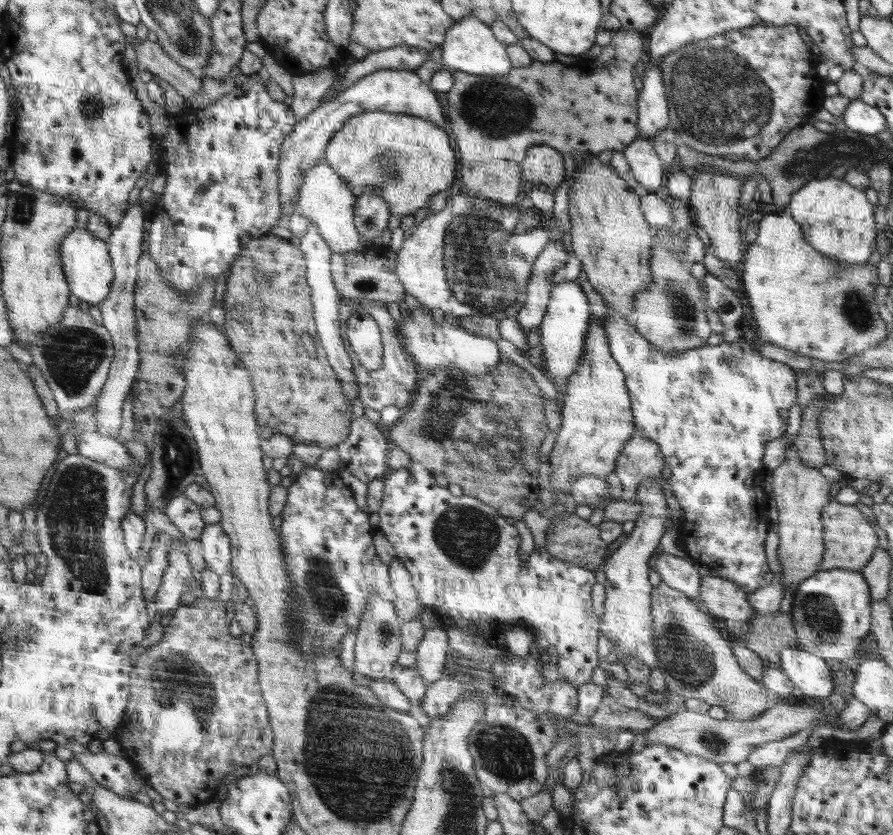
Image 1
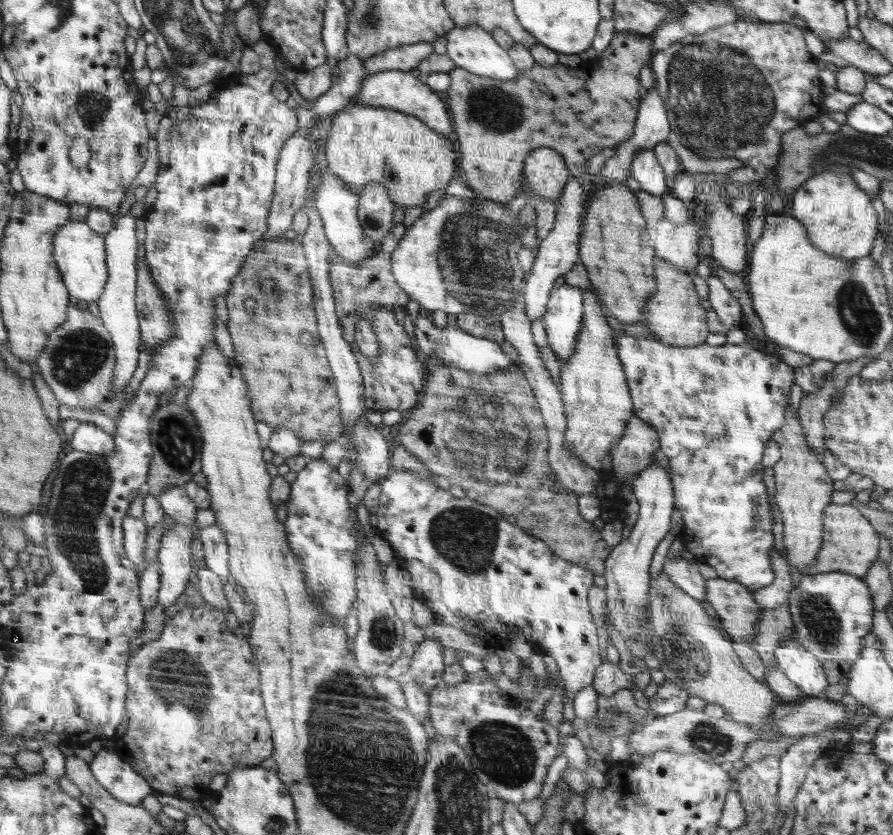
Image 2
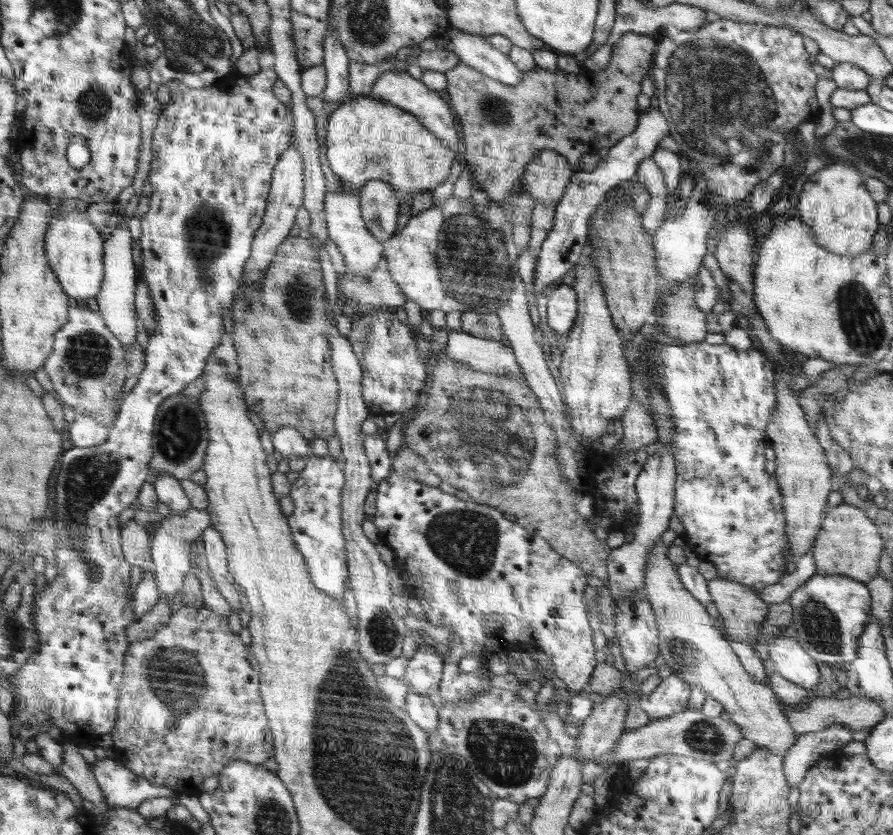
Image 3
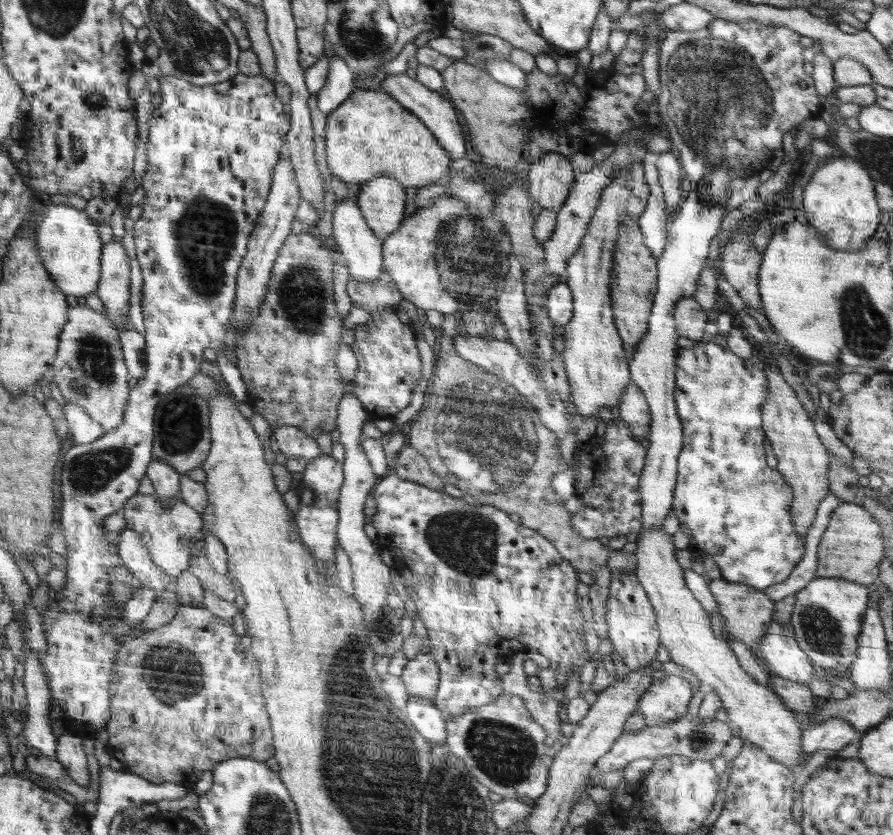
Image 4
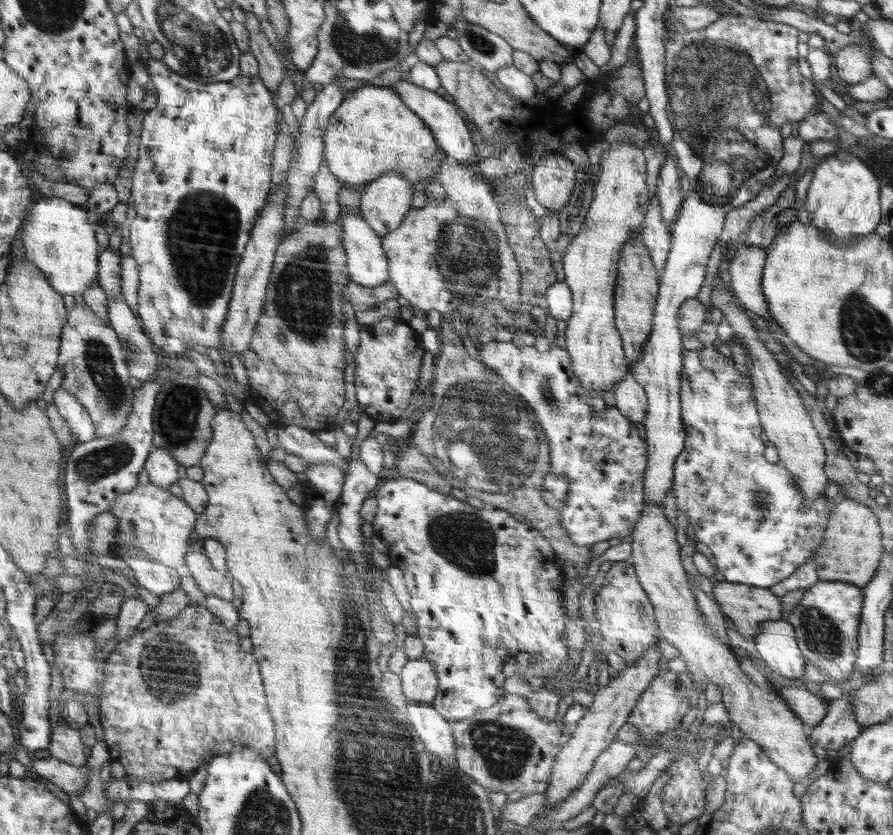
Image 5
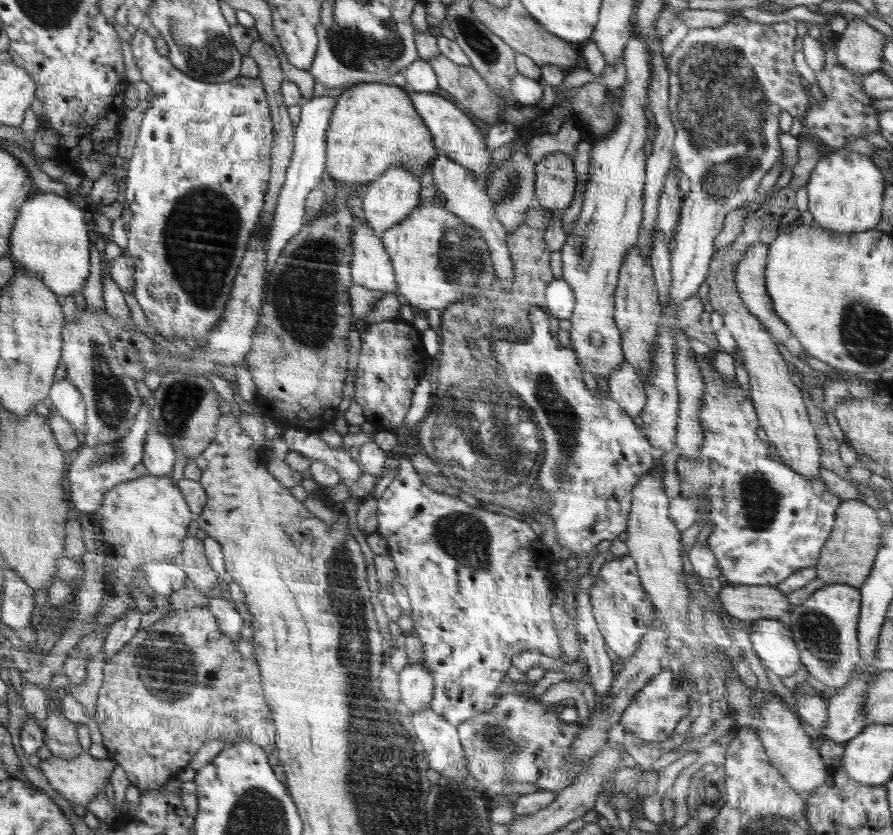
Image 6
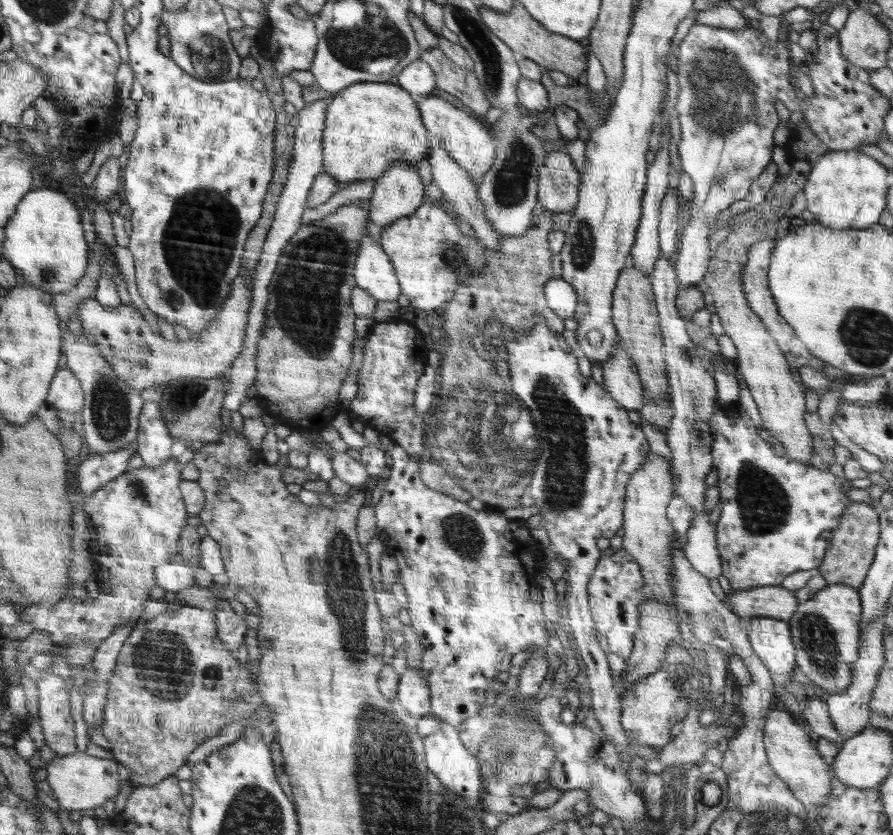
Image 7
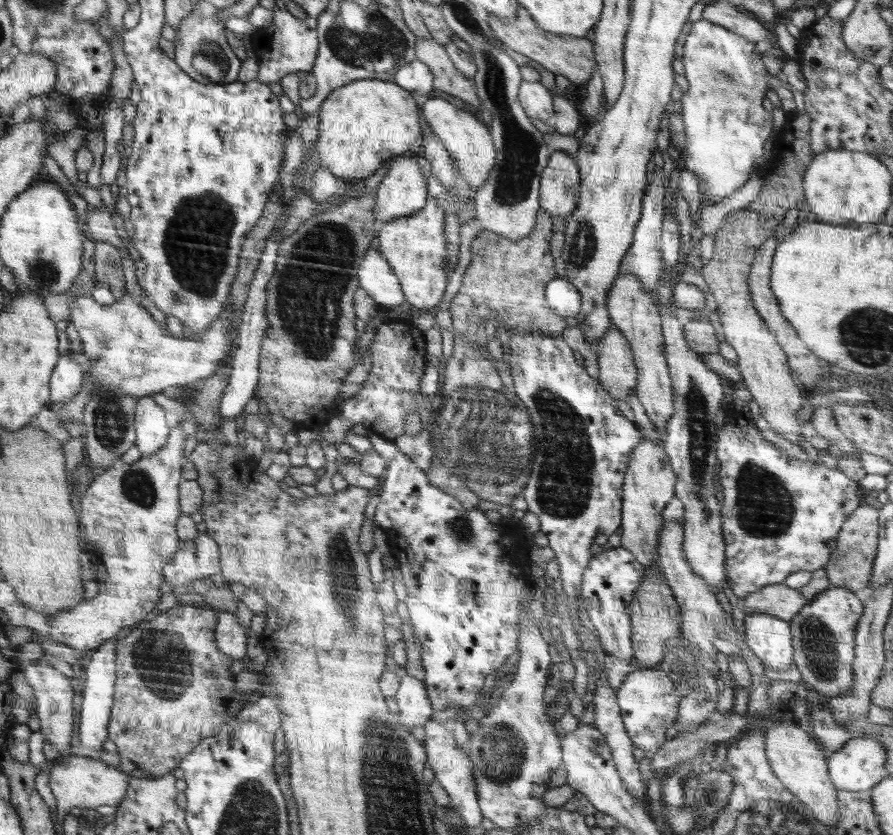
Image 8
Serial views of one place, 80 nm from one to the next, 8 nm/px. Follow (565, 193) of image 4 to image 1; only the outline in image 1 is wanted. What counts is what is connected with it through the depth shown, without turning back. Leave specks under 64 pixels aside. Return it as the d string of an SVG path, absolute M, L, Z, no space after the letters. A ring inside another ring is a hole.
M546 145L531 147L521 165L526 180L554 194L566 174L562 154Z

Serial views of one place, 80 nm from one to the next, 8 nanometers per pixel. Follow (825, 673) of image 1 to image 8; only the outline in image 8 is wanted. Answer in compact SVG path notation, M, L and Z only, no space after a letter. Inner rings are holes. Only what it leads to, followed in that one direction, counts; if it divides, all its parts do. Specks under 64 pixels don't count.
M766 613L746 614L744 642L763 662L777 671L788 670L793 663L791 629L788 623Z

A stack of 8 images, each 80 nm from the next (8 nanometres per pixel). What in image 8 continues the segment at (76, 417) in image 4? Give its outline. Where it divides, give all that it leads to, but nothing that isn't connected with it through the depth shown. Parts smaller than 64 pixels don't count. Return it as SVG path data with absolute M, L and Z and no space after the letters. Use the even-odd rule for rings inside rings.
M71 353L61 356L50 380L51 402L68 402L80 392L84 381L81 370L82 367L72 359Z

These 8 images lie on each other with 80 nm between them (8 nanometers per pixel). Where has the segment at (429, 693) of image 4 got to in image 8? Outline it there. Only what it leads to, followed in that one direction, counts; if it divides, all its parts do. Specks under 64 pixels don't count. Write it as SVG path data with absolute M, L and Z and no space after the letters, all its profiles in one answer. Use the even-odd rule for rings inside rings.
M410 675L401 677L397 694L399 724L408 728L424 726L432 716L431 701L426 694L425 683Z

